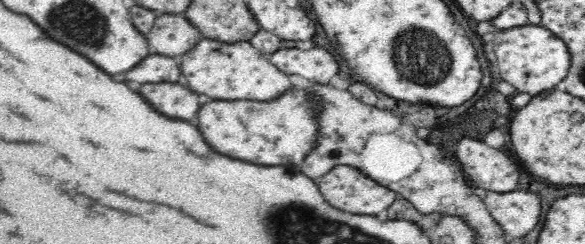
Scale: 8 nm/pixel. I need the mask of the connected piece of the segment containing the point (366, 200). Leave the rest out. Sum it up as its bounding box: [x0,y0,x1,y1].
[318,166,396,216]

